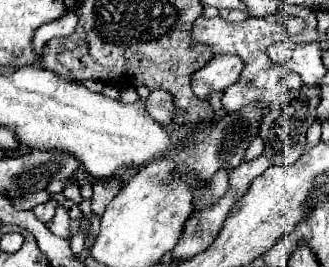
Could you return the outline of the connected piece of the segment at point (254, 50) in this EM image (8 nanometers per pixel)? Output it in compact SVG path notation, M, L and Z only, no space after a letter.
M200 16L194 22L192 38L196 42L212 46L214 54L236 54L244 60L244 70L242 70L238 82L234 82L230 88L226 88L224 98L222 98L222 104L228 112L240 110L242 106L248 106L254 100L272 102L286 90L286 72L284 72L284 68L274 64L266 54L266 48L270 44L284 40L284 22L280 22L276 16L246 18L244 22L226 22L222 18Z

